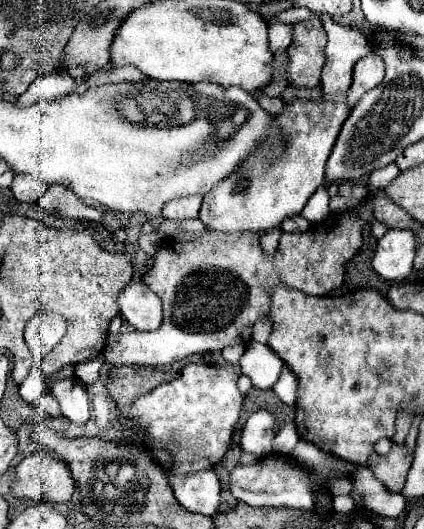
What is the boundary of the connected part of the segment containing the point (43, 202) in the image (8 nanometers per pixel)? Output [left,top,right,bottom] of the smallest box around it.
[38,185,122,232]

